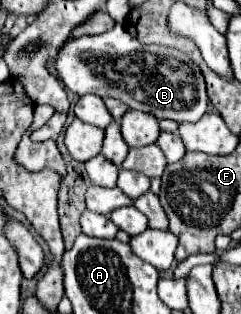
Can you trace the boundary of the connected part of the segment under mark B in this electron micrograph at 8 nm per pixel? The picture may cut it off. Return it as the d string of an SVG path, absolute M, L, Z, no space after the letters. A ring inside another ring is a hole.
M117 22L105 34L65 42L55 58L55 72L73 94L113 96L133 110L151 112L155 118L175 120L177 124L197 122L209 106L203 74L189 56L169 46L139 44L125 30L123 22Z

